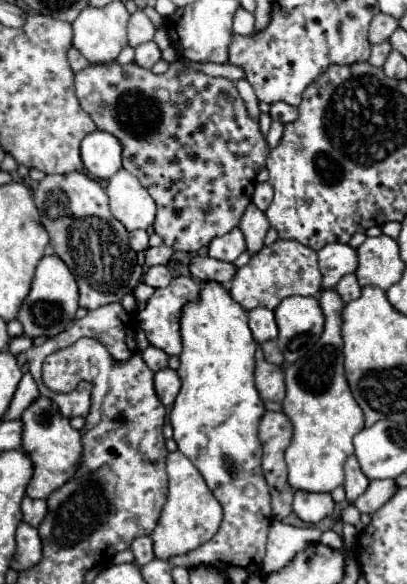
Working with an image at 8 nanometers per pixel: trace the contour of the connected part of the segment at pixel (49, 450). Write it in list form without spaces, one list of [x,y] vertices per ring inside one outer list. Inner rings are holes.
[[[42,395],[26,407],[26,411],[20,415],[20,421],[24,425],[22,451],[32,459],[32,467],[34,467],[32,479],[26,487],[26,495],[32,499],[46,499],[52,491],[62,487],[74,475],[82,451],[80,433],[70,427],[68,417],[58,413],[56,403],[52,403],[48,397]]]

